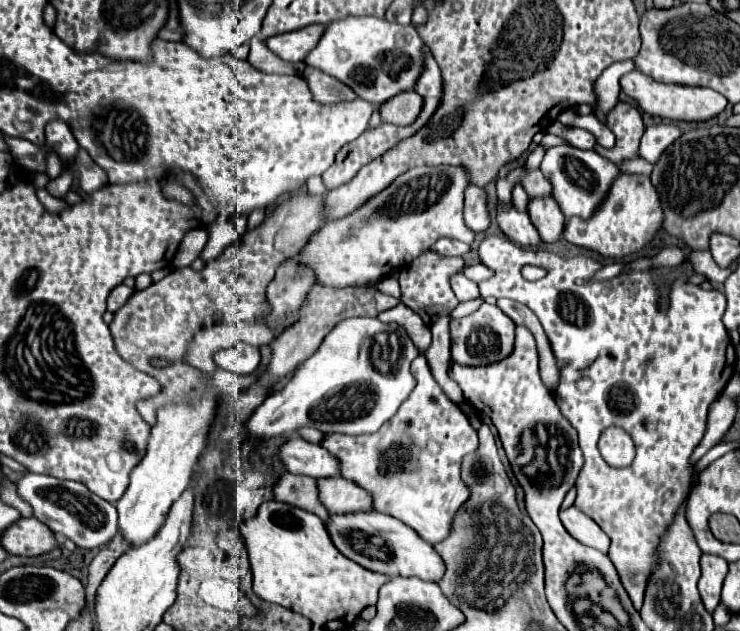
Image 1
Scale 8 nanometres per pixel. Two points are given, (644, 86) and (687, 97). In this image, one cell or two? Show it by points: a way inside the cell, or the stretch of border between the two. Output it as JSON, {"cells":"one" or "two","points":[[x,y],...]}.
{"cells":"one","points":[[666,95]]}

